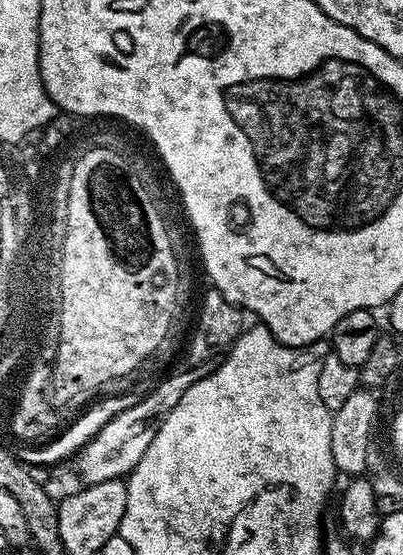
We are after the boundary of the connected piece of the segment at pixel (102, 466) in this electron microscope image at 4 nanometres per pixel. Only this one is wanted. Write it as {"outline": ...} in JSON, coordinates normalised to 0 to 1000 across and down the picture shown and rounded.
{"outline":[[[526,645],[462,659],[462,668],[439,668],[432,676],[414,677],[402,690],[382,688],[382,697],[360,714],[352,710],[335,730],[275,751],[275,759],[266,759],[266,766],[256,766],[256,773],[246,773],[246,780],[189,818],[199,868],[206,874],[246,872],[251,867],[313,861],[352,829],[355,818],[365,816],[365,807],[385,791],[385,780],[395,766],[404,766],[414,744],[424,744],[424,737],[444,730],[454,708],[464,708],[464,701],[474,701],[484,686],[524,674],[531,659]]]}

